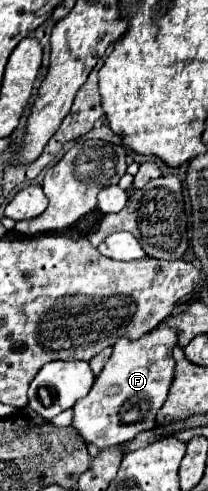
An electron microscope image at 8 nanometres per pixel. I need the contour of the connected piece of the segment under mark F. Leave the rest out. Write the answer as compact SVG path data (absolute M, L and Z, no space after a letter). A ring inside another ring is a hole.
M160 328L138 340L118 340L114 344L114 352L102 372L96 376L94 388L88 392L88 396L84 396L72 406L72 428L80 432L86 444L110 448L132 440L136 434L152 430L156 426L156 412L164 404L172 382L172 348L176 346L176 342L176 330ZM132 406L140 408L140 420L126 424L122 416Z

